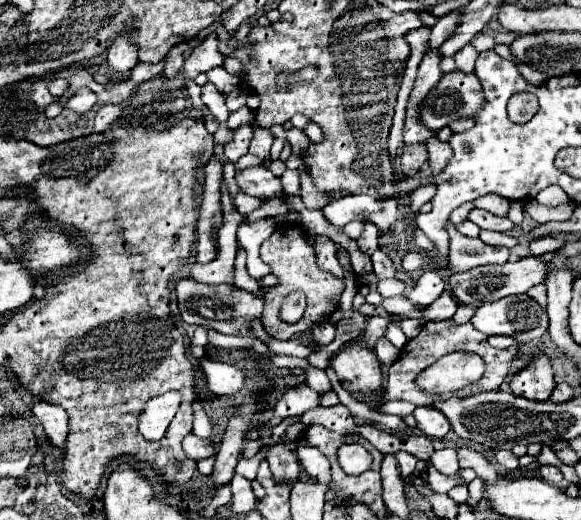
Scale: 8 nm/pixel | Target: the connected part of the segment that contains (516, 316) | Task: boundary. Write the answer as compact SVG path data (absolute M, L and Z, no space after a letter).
M527 294L505 296L497 302L487 302L477 308L471 324L487 334L511 336L517 342L535 342L547 330L547 312Z

